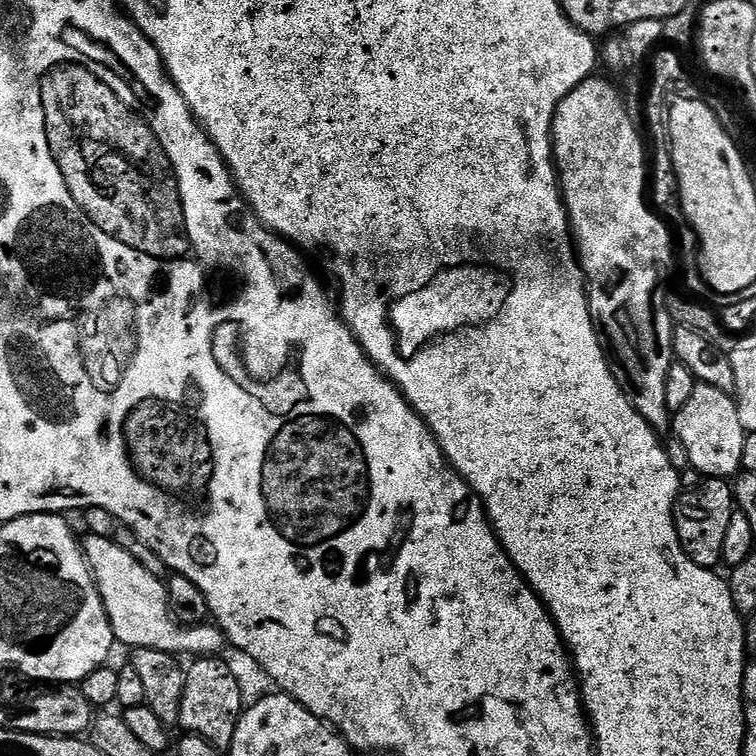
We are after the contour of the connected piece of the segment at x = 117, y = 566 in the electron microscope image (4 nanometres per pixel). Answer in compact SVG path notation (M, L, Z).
M85 535L82 540L84 557L88 559L88 569L92 572L92 581L96 584L96 590L104 603L105 614L109 623L112 624L112 634L117 641L125 644L128 650L133 648L149 648L150 650L162 650L169 652L177 658L216 658L226 648L223 632L216 627L215 623L204 622L199 626L180 624L174 619L168 606L168 589L165 581L159 576L149 574L122 546L116 544L115 539L107 536Z

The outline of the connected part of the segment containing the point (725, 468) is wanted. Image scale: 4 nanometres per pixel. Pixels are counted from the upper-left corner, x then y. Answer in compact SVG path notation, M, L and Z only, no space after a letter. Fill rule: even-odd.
M697 383L694 394L682 410L674 413L674 432L688 455L688 460L704 478L732 478L741 471L745 430L736 410L735 399L729 393L709 384Z

